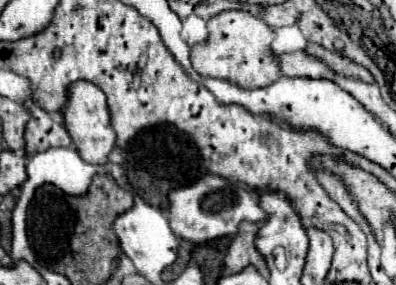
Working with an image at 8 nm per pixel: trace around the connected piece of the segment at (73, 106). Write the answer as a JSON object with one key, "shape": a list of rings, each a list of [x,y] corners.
{"shape":[[[76,81],[70,85],[70,97],[64,109],[64,121],[66,121],[66,129],[72,137],[72,143],[76,145],[80,157],[86,163],[108,163],[108,153],[114,149],[116,145],[116,133],[112,129],[110,123],[110,111],[108,111],[108,103],[106,103],[106,95],[100,87],[96,87],[94,83],[88,81]]]}

